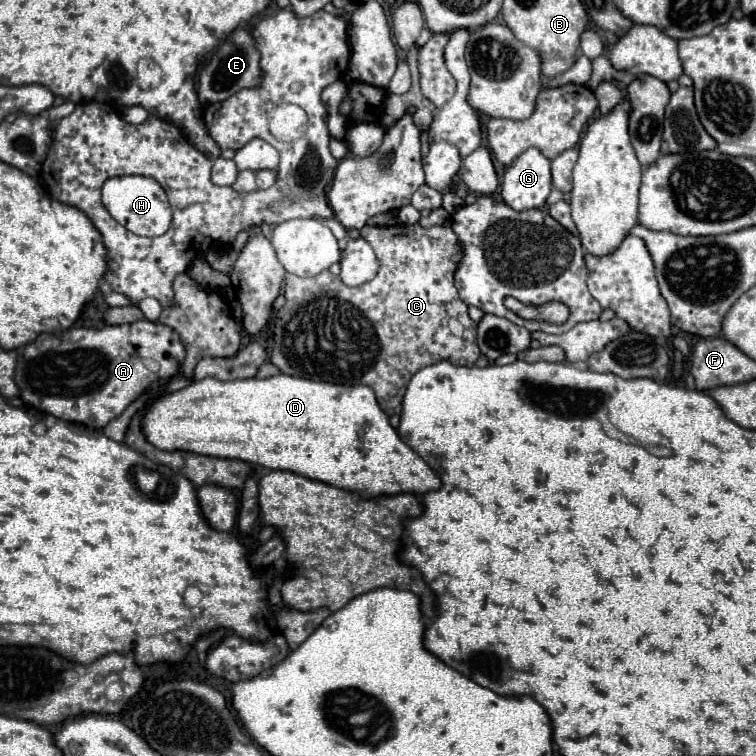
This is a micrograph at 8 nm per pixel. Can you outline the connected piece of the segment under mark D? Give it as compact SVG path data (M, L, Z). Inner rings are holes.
M286 374L270 376L266 380L246 378L232 382L204 378L160 398L160 402L148 410L148 418L144 418L144 434L148 434L148 442L160 450L192 450L194 454L260 464L268 470L290 470L324 484L358 492L364 498L400 492L426 494L428 490L440 488L440 478L400 440L368 386L316 382Z

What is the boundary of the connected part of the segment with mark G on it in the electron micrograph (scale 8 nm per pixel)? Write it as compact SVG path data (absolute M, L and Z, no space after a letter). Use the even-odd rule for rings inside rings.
M536 148L520 154L502 176L502 200L518 212L542 208L550 190L550 160Z

